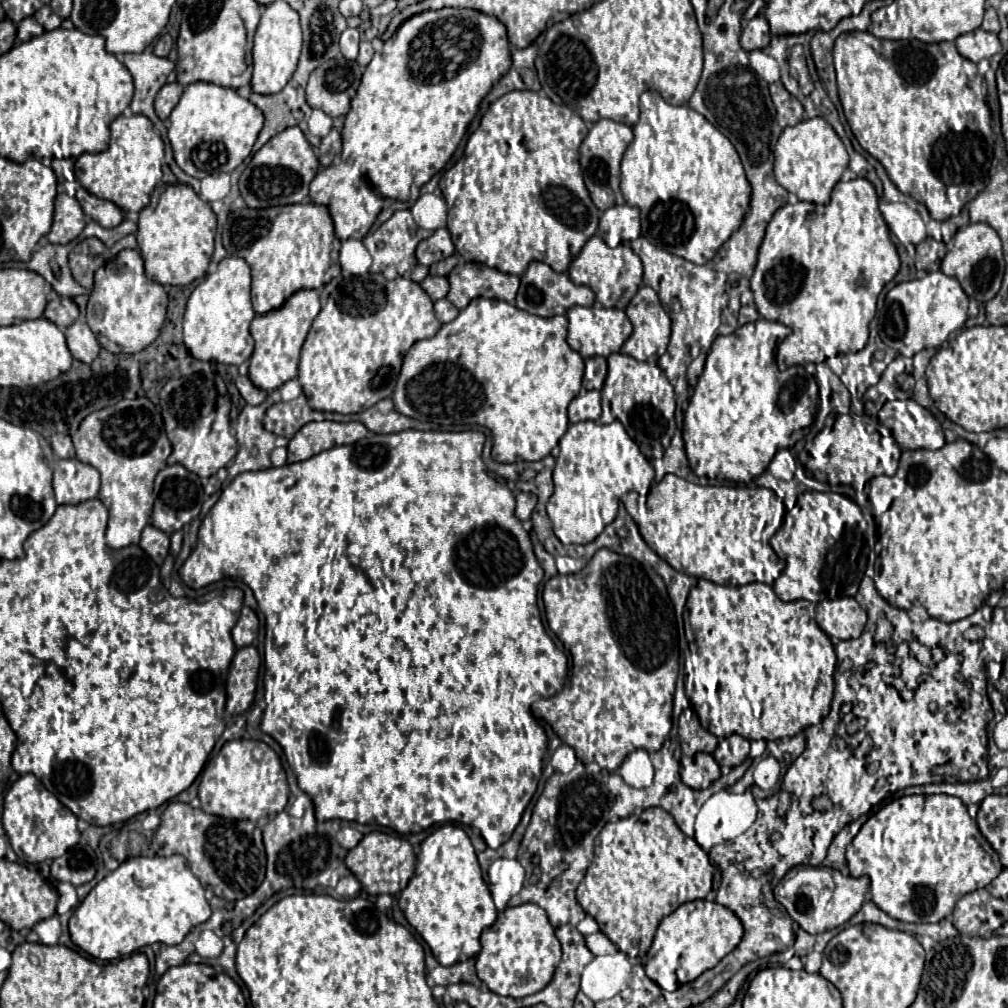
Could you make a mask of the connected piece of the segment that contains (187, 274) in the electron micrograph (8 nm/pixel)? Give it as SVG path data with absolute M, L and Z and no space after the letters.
M173 183L157 189L149 207L139 211L137 243L149 279L161 285L189 285L207 273L217 229L211 205L199 199L191 185Z

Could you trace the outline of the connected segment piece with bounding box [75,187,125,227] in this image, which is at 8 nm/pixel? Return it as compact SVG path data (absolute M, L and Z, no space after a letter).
M79 187L77 189L77 201L83 209L83 213L91 219L95 219L101 227L115 227L123 221L125 213L111 201L105 201L105 199L99 199L95 195L91 195L87 189Z

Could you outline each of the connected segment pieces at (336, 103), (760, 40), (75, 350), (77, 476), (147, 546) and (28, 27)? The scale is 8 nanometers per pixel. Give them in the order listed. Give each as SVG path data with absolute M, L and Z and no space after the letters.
M331 59L317 67L307 85L307 103L325 111L329 117L341 117L349 111L349 103L361 81L361 67L355 61Z
M757 15L747 25L743 25L743 29L741 29L741 45L743 45L745 51L763 49L763 47L767 47L769 41L771 41L769 23L767 23L767 19L763 15Z
M75 321L73 325L67 327L65 339L67 339L67 347L69 347L73 359L77 359L81 363L91 363L99 353L99 343L97 343L93 331L81 321Z
M59 459L53 473L57 505L79 505L99 493L99 471L79 459Z
M147 525L143 529L143 535L141 535L141 541L139 541L139 547L157 563L161 565L169 553L169 535L165 535L163 531L155 529L153 525Z
M25 17L21 23L17 23L17 40L19 42L25 42L41 33L43 33L43 27L33 17Z

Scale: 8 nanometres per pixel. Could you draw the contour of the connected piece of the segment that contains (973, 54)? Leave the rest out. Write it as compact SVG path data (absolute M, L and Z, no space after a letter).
M983 29L963 33L963 35L957 37L955 43L957 43L959 53L973 63L977 63L981 59L989 59L1001 49L999 37L995 33L989 33L989 31L983 31Z

